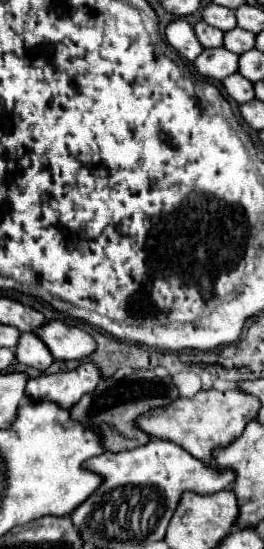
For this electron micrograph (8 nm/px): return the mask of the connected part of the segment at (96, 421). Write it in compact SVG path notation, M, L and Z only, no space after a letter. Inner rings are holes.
M135 371L133 379L123 377L115 381L113 377L109 377L101 381L95 391L83 395L81 401L71 407L71 417L75 417L75 421L79 421L81 425L95 429L101 435L107 451L125 451L125 449L141 447L151 439L149 433L145 433L143 429L135 425L135 419L153 407L171 405L177 397L179 397L179 389L173 383L171 375L157 373L157 371ZM125 381L129 387L129 393L125 393L127 391Z

